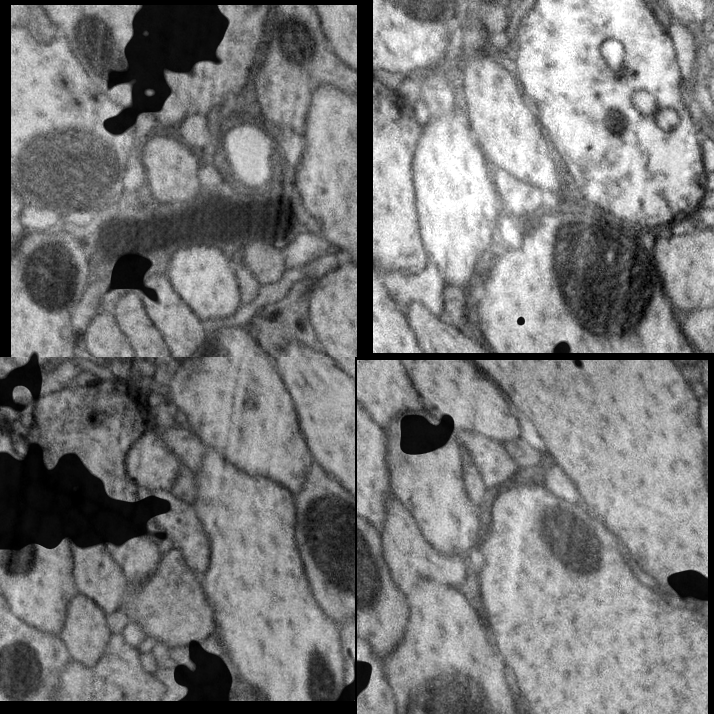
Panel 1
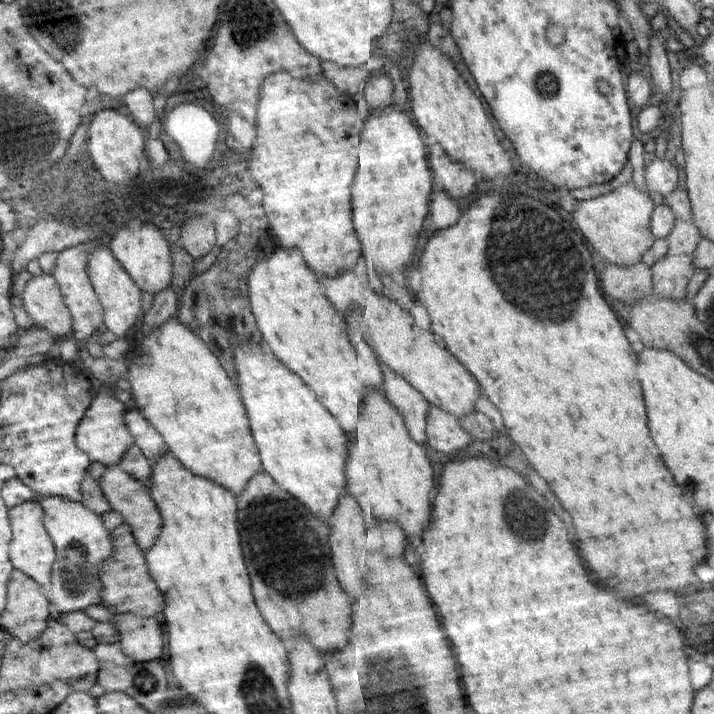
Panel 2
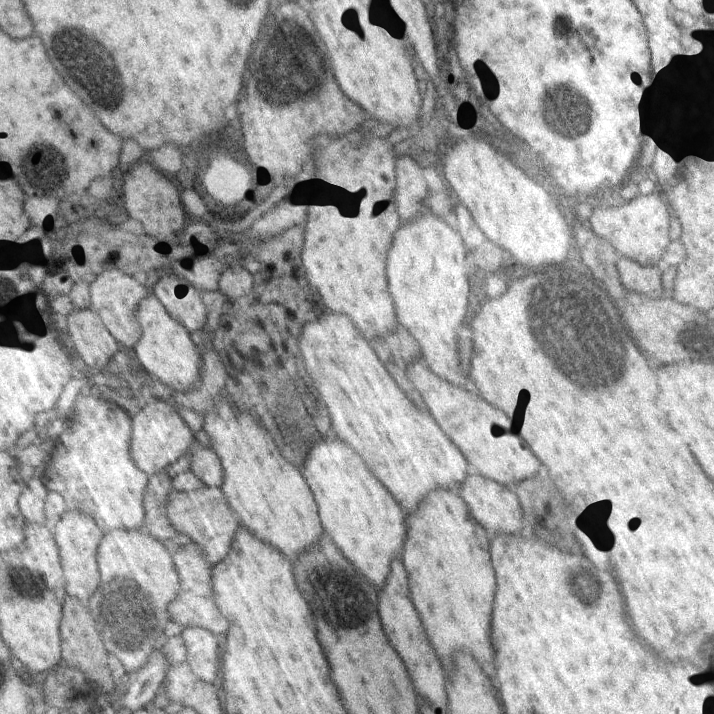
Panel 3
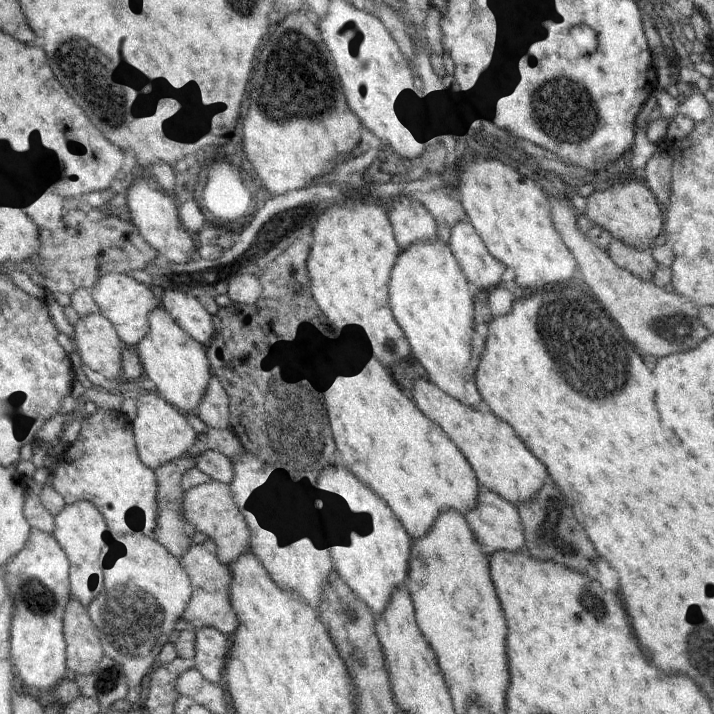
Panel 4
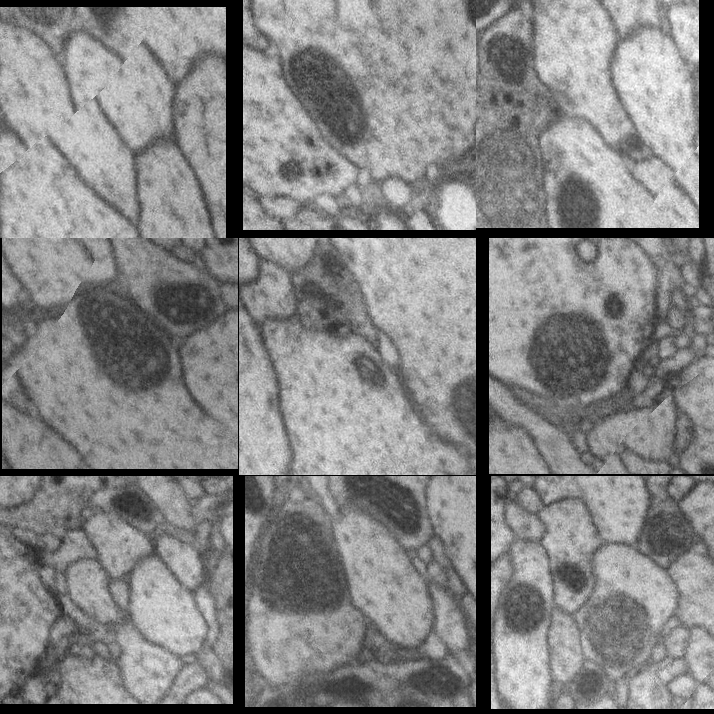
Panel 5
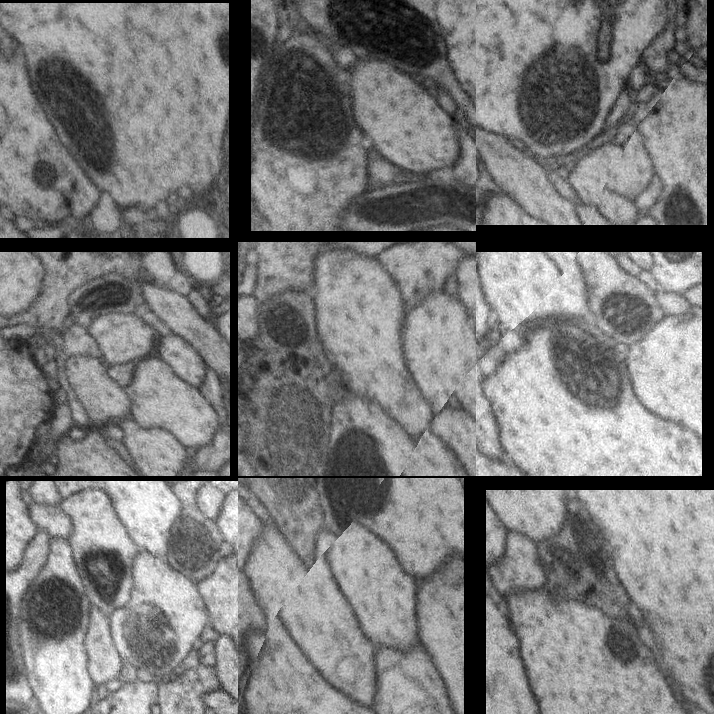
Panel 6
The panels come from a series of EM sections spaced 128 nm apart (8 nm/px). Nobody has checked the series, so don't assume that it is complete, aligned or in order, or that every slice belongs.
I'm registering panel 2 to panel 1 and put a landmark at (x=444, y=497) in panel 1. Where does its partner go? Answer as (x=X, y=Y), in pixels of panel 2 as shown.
(x=385, y=450)

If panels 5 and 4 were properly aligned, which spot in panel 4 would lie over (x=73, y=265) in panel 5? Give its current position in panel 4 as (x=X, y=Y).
(x=556, y=262)

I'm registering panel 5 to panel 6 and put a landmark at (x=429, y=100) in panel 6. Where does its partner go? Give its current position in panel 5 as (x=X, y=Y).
(x=415, y=578)

